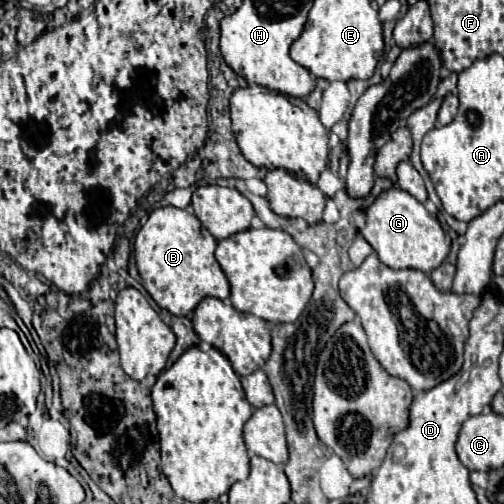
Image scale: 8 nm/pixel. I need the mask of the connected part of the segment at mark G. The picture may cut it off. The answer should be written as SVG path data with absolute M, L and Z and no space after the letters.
M398 187L384 191L366 209L366 225L360 233L374 247L380 261L392 269L416 269L432 273L450 253L450 237L444 233L440 221L432 217L418 199Z

